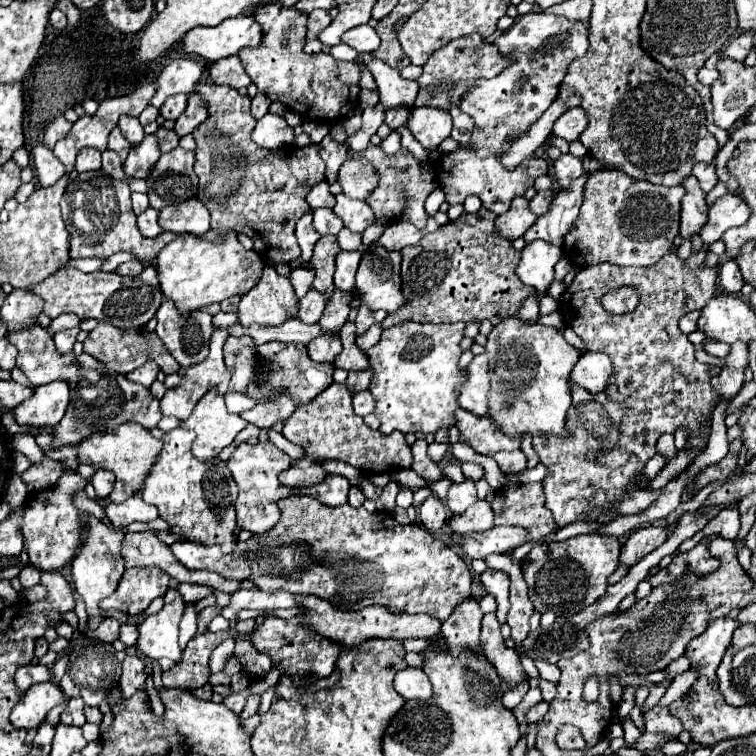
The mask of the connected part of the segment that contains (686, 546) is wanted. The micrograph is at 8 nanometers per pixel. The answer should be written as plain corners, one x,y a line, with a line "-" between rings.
738,505
736,507
726,507
712,521
708,521
708,525
704,525
703,529
684,541
678,550
681,553
689,551
700,543
704,537
710,537
710,535
720,535
720,537
726,537
726,539
734,541
736,535
738,535
738,529
740,529

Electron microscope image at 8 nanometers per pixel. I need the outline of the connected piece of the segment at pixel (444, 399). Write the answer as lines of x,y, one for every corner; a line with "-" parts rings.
398,323
384,329
380,343
366,351
372,365
370,393
376,399
374,415
380,419
380,433
436,433
440,427
454,425
458,391
466,383
466,371
458,369
464,327
464,323

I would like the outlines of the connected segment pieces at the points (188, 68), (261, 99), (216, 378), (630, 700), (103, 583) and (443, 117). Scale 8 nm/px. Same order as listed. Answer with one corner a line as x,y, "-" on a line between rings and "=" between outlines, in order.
180,57
180,59
170,61
156,79
156,93
150,105
160,109
170,95
192,93
194,83
200,81
202,73
204,73
204,65
190,57
=
258,93
258,95
252,99
252,117
254,117
254,119
262,119
262,117
268,113
270,103
272,103
272,101
270,101
264,93
=
216,329
216,331
212,333
208,357
206,357
202,363
188,367
188,371
182,375
180,385
174,387
174,389
168,389
166,395
160,399
162,415
174,415
176,419
186,421
186,417
192,413
192,409
196,407
196,403
200,401
200,397
204,397
204,393
208,393
208,389
216,387
216,391
218,391
220,395
226,395
226,393
228,393
230,373
228,373
228,369
226,369
226,365
224,365
224,359
222,359
222,345
224,345
226,337
228,337
228,331
226,331
226,329
=
628,685
628,691
624,691
624,697
622,697
622,703
618,707
618,717
624,717
624,715
630,715
632,707
634,707
634,693
636,689
632,685
=
86,515
86,537
82,541
80,553
72,559
70,565
70,573
72,573
72,581
74,581
74,589
82,595
84,603
86,603
86,611
90,615
88,627
96,629
102,623
102,611
98,607
98,601
112,595
116,591
116,585
124,573
124,561
120,557
120,545
124,539
126,529
122,531
112,531
106,523
102,523
100,519
96,519
94,515
=
414,107
408,119
408,129
414,139
426,149
436,149
452,131
452,117
448,111
434,107

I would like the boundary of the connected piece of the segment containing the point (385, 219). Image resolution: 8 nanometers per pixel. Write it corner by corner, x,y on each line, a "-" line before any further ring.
368,145
366,151
360,153
352,153
352,149
348,149
348,157
364,157
372,167
376,167
376,173
380,177
376,189
366,197
366,203
374,209
376,220
387,228
392,221
408,221
412,225
416,225
418,229
426,227
426,211
424,211
424,201
426,197
438,187
436,185
436,175
428,173
424,175
424,163
426,159
418,159
414,157
410,151
396,151
394,155
386,155
380,147

